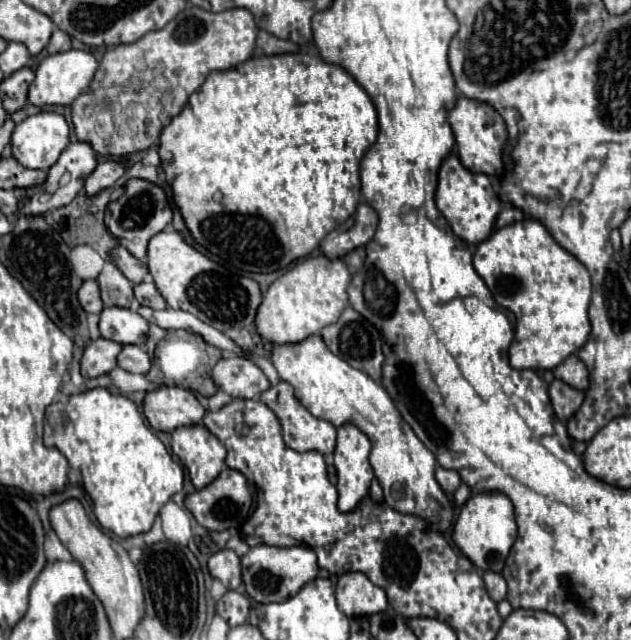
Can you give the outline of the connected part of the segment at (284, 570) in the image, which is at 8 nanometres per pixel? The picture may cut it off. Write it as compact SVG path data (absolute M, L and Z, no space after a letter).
M257 545L251 547L249 553L241 557L243 567L243 583L247 587L247 595L257 603L273 603L285 601L303 587L303 583L317 577L317 559L315 551L309 547L271 547L271 545Z

